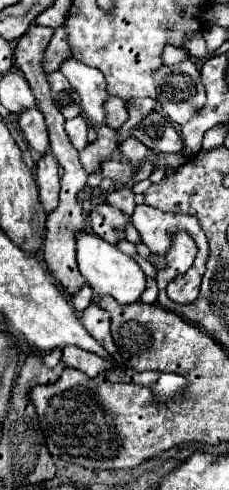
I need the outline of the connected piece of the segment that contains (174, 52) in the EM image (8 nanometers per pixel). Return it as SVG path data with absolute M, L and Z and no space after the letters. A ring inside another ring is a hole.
M165 46L163 50L163 62L165 64L179 64L187 58L187 52L181 48L173 48L173 46Z

